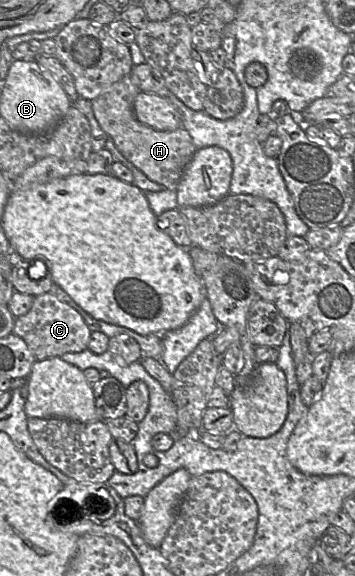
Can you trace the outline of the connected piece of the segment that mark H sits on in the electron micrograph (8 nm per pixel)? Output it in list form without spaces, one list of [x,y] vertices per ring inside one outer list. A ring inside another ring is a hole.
[[[125,76],[91,101],[93,113],[101,128],[129,162],[167,190],[177,190],[184,170],[197,149],[190,134],[183,128],[158,131],[140,123],[133,111],[134,99],[140,92],[130,76]]]

